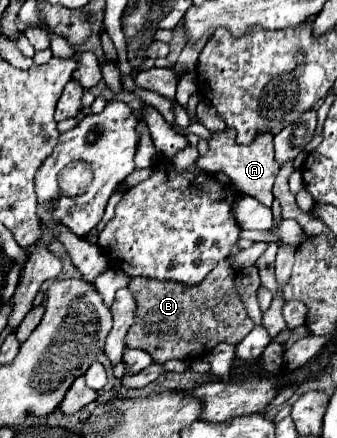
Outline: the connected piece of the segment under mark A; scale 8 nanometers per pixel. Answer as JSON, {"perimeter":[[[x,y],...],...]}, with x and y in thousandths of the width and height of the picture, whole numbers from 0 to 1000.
{"perimeter":[[[632,301],[620,315],[620,347],[614,356],[596,356],[585,365],[591,388],[608,393],[662,393],[668,402],[685,406],[685,416],[697,420],[697,429],[709,429],[721,443],[739,443],[751,452],[763,452],[780,470],[804,470],[810,461],[810,416],[816,402],[828,393],[828,379],[810,361],[810,306],[769,306],[757,311],[757,320],[739,333],[709,333],[697,324],[697,306],[691,301]]]}

